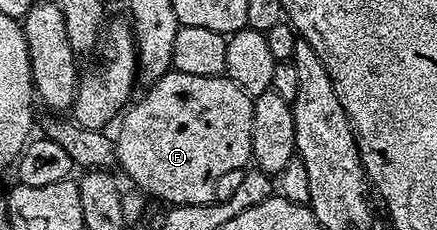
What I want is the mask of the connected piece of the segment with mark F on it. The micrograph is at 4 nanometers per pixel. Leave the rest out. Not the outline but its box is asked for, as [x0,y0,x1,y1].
[116,69,254,205]

